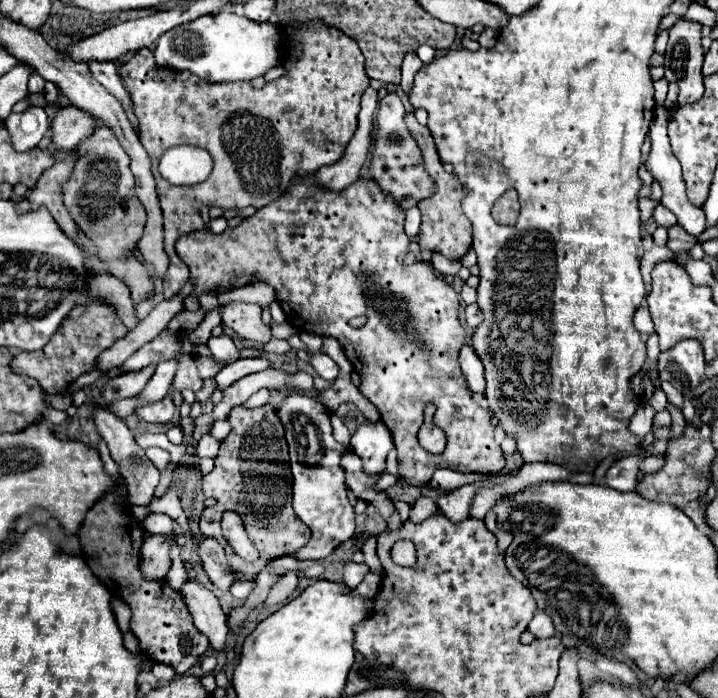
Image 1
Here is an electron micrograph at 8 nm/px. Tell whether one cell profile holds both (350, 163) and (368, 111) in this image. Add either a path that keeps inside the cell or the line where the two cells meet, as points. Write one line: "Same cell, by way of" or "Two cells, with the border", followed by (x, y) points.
Same cell, by way of (361, 138)

